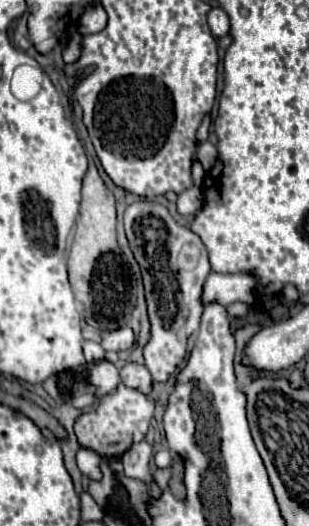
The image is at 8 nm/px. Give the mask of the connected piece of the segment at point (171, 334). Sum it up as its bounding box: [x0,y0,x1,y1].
[124,200,210,382]

